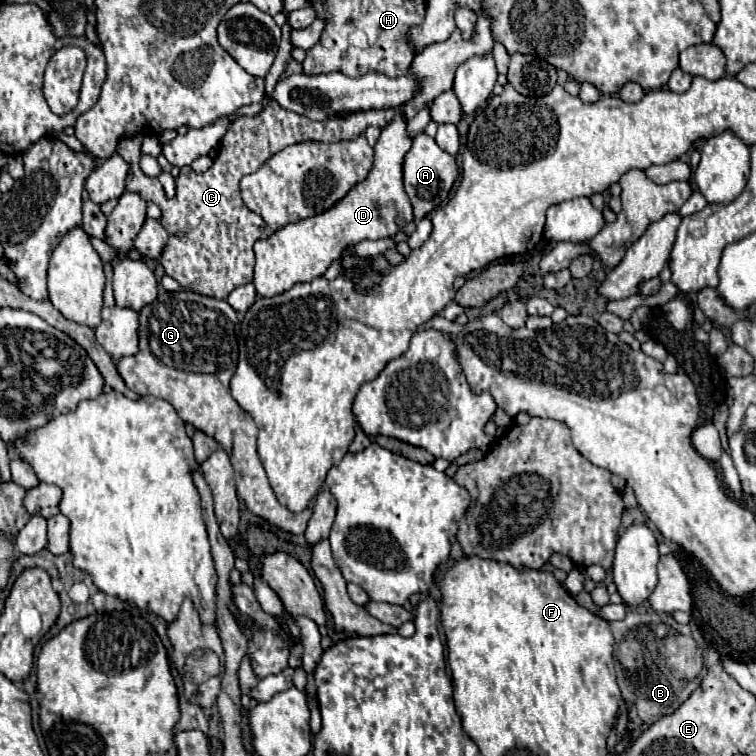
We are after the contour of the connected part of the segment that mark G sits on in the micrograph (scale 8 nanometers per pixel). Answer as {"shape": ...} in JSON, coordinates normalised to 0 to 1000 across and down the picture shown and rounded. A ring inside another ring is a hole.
{"shape":[[[247,382],[231,388],[213,385],[202,401],[184,411],[184,464],[176,472],[163,472],[155,480],[155,488],[173,517],[226,533],[245,560],[284,578],[306,604],[313,655],[332,679],[361,697],[401,708],[411,684],[411,671],[390,681],[369,668],[340,602],[340,562],[335,552],[313,536],[303,517],[303,504],[313,488],[313,433],[313,414],[300,398],[261,390]],[[242,488],[282,488],[282,493],[255,493]]]}

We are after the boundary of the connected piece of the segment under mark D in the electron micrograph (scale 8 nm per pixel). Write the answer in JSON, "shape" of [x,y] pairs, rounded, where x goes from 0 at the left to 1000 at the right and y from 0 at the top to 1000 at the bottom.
{"shape":[[[525,152],[507,173],[496,192],[496,218],[488,234],[470,245],[459,261],[454,261],[435,279],[382,295],[364,306],[358,313],[335,324],[337,332],[337,369],[340,390],[361,393],[377,388],[390,374],[414,372],[425,366],[433,353],[448,343],[451,332],[462,324],[472,324],[480,316],[520,313],[538,295],[546,292],[546,276],[533,250],[533,208],[544,194],[544,184],[536,179],[536,155]]]}

